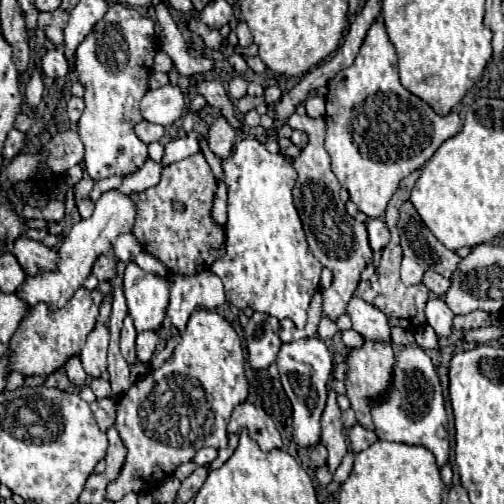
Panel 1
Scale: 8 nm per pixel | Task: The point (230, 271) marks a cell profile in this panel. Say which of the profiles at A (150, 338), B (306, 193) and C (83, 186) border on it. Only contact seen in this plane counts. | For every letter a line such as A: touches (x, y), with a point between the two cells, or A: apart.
A: apart
B: touches (299, 216)
C: apart

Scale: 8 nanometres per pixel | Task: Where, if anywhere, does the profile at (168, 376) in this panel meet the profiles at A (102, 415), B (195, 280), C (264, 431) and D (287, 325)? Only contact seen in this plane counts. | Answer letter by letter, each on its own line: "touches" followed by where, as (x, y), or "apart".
A: touches (116, 412)
B: touches (194, 312)
C: touches (231, 415)
D: apart

